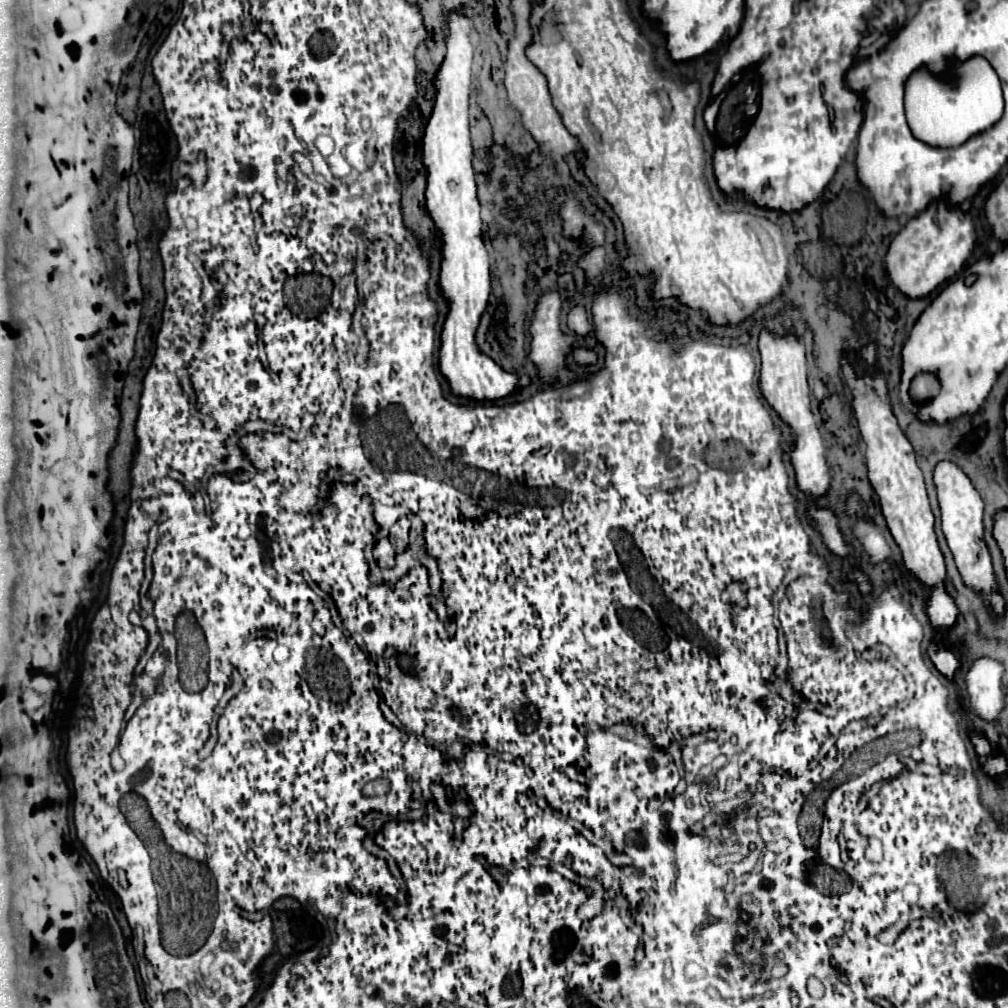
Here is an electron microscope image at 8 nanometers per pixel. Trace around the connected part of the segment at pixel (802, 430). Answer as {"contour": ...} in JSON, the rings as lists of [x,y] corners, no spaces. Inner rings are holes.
{"contour":[[[761,331],[759,353],[761,353],[761,377],[759,377],[761,395],[775,409],[775,413],[781,417],[781,421],[787,423],[795,433],[791,465],[795,469],[797,489],[815,499],[823,497],[831,489],[831,473],[829,473],[827,455],[825,455],[825,443],[823,443],[823,437],[819,433],[819,427],[813,419],[811,405],[809,405],[805,347],[795,335],[775,337],[769,331]]]}

